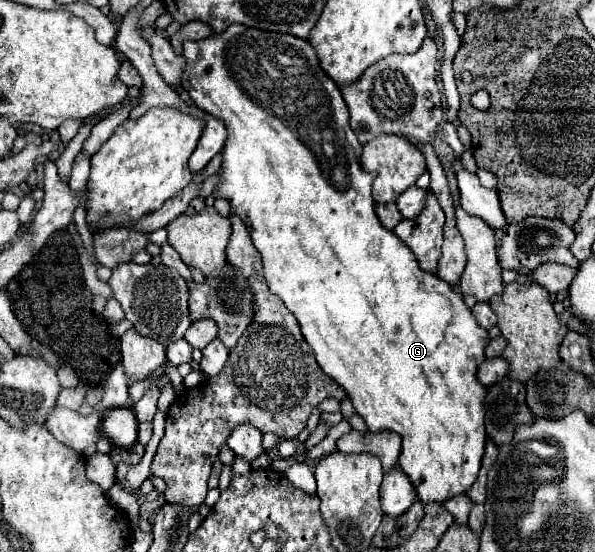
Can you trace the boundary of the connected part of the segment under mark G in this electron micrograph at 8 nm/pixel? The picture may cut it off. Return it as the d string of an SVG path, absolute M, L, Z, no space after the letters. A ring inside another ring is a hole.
M235 24L235 26L227 28L223 34L213 34L199 42L185 42L183 56L187 60L183 88L189 92L189 96L193 98L193 102L199 108L203 108L211 116L217 116L219 120L223 120L227 126L227 132L229 132L225 150L223 150L223 164L219 170L221 188L217 186L215 198L219 198L219 196L227 198L231 204L231 214L237 214L247 224L251 240L253 240L255 248L261 252L265 280L267 280L269 290L285 302L285 306L291 310L291 314L295 314L295 318L301 326L301 334L303 334L305 342L311 346L311 350L315 352L315 358L321 364L321 370L327 372L337 384L341 384L345 388L345 392L349 394L349 398L355 406L355 412L359 416L363 416L363 420L367 422L367 428L371 432L391 430L403 438L399 468L411 478L419 500L423 504L429 500L441 502L455 494L465 494L467 488L477 478L479 464L481 464L481 458L485 452L485 440L487 440L485 416L483 416L483 408L481 408L483 396L485 396L485 386L481 386L477 382L475 372L477 372L477 366L485 360L483 350L489 342L489 336L487 336L487 330L477 324L471 310L465 306L461 294L453 292L453 288L447 282L439 280L435 274L421 270L413 252L391 230L387 230L379 224L379 218L375 216L375 202L371 198L373 176L371 176L371 172L363 170L363 166L359 164L361 144L359 144L357 136L353 134L353 130L349 128L349 112L347 112L345 100L341 98L339 86L323 72L323 68L315 56L315 50L307 40L295 38L291 34L277 34L277 32L247 28L241 24ZM311 144L319 144L317 152L313 152Z

